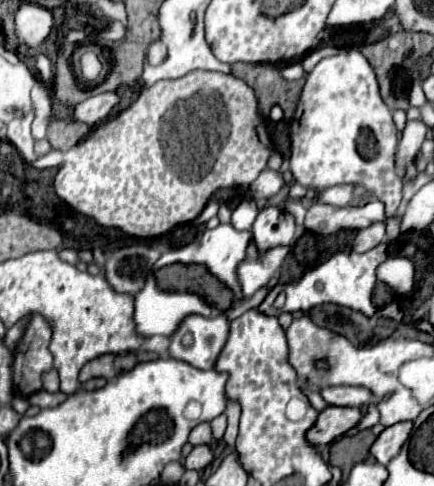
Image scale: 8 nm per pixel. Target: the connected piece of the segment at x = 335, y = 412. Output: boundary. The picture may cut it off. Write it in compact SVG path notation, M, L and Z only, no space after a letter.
M325 407L319 413L313 429L307 431L307 435L305 435L307 443L311 443L313 447L329 445L337 437L341 437L347 429L357 425L359 419L361 419L359 409L353 409L353 407Z

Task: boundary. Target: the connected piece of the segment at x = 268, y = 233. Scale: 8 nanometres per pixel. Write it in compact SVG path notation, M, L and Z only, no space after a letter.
M265 207L253 223L253 241L263 253L277 245L291 245L295 239L295 223L289 215L281 217L281 211L275 207Z

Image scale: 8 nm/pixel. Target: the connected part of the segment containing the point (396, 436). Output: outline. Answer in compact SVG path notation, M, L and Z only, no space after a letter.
M399 421L391 427L385 427L385 431L375 439L371 445L371 455L381 463L387 465L403 447L403 443L409 439L413 423L411 421Z

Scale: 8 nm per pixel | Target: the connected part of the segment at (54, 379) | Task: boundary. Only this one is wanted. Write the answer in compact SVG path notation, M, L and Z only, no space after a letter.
M51 369L49 373L45 373L43 377L43 389L49 393L57 393L59 391L59 375L55 369Z

